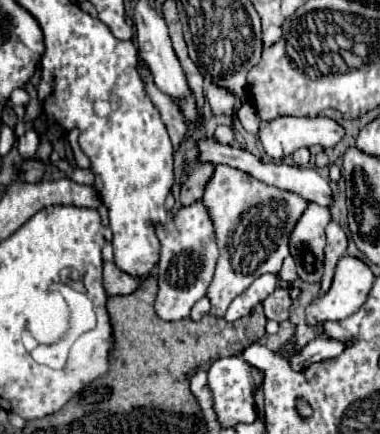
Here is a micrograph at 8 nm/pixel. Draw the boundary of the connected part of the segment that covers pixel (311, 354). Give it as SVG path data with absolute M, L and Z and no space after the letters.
M313 338L297 356L289 358L291 368L303 370L315 362L323 362L329 358L339 356L345 350L345 342L339 342L335 338Z

